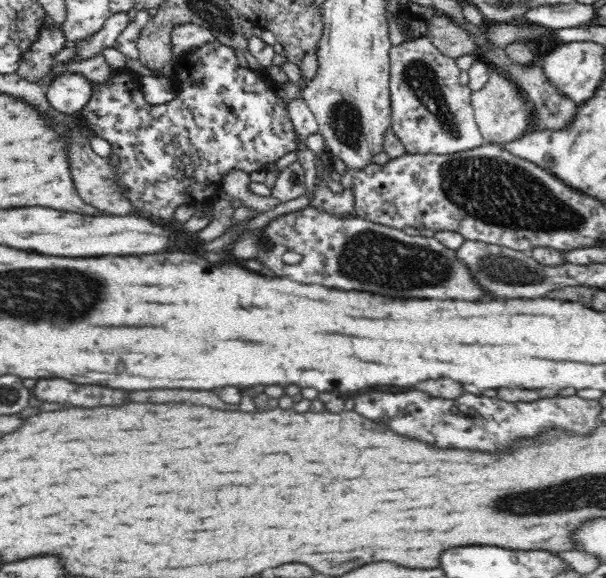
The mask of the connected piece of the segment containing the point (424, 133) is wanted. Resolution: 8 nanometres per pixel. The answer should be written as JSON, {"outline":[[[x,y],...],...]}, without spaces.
{"outline":[[[421,33],[414,42],[404,42],[400,46],[393,46],[390,50],[389,91],[391,105],[390,132],[394,133],[400,143],[404,145],[404,152],[408,154],[456,154],[475,149],[486,143],[477,122],[474,108],[471,106],[471,92],[469,85],[460,84],[462,71],[453,58],[444,56],[432,42]]]}

